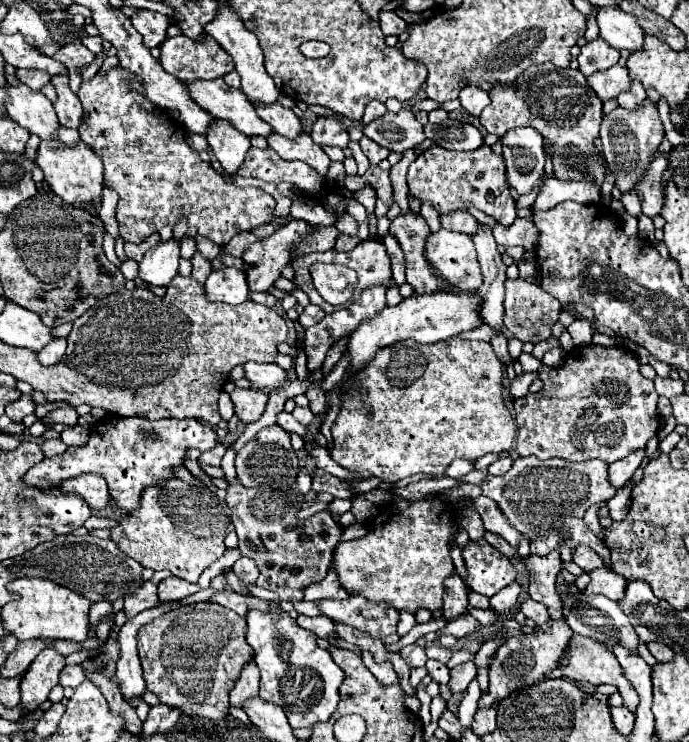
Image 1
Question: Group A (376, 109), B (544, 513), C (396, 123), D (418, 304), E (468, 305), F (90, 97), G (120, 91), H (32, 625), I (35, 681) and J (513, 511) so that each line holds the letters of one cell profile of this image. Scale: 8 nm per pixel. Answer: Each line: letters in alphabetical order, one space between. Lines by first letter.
A
B J
C
D E
F G
H
I

